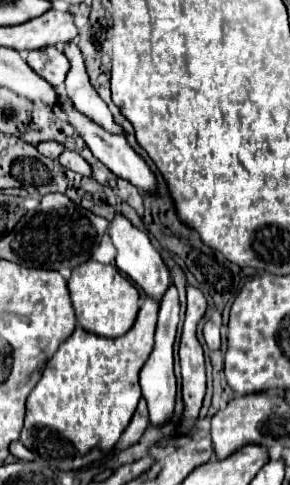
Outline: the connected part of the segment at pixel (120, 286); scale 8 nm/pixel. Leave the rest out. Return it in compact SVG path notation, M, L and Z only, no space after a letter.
M87 260L71 272L71 278L67 284L69 284L77 324L81 328L97 336L117 338L117 336L123 336L133 326L137 310L139 310L137 306L139 292L133 286L133 282L127 276L123 276L113 264L105 266L95 260Z

